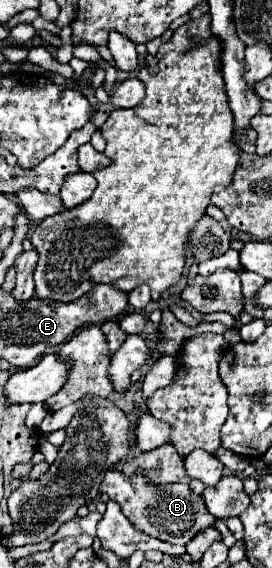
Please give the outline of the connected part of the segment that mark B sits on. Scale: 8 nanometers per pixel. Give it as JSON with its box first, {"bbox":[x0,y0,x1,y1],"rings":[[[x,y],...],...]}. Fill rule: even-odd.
{"bbox":[99,469,215,545],"rings":[[[109,469],[99,485],[99,491],[109,495],[109,499],[113,499],[121,505],[125,517],[135,525],[137,531],[147,533],[147,535],[157,537],[167,543],[187,545],[187,541],[193,537],[193,533],[199,533],[201,529],[211,527],[215,521],[215,517],[205,509],[201,495],[195,495],[189,489],[189,485],[183,485],[183,483],[151,487],[147,483],[147,477],[143,477],[143,475],[123,477],[121,471]]]}

